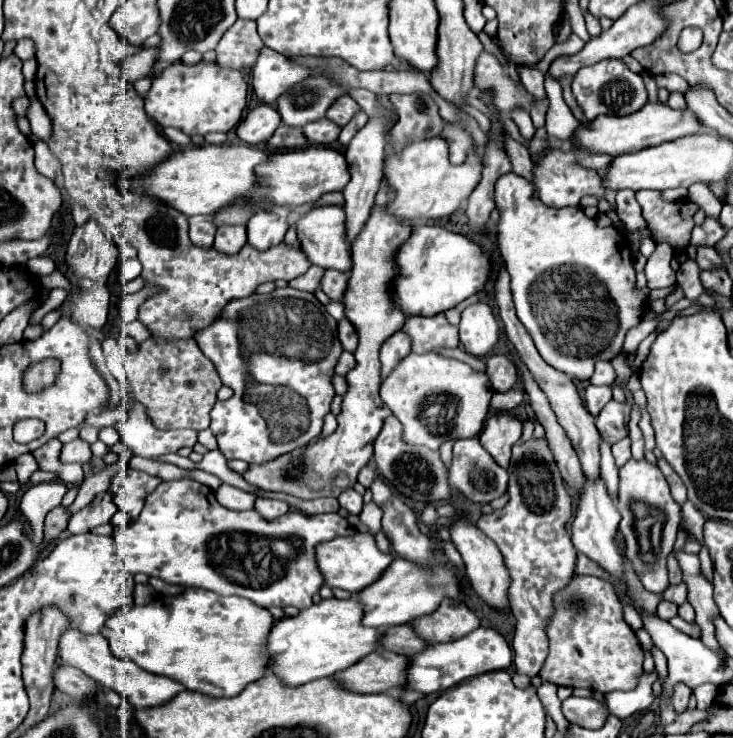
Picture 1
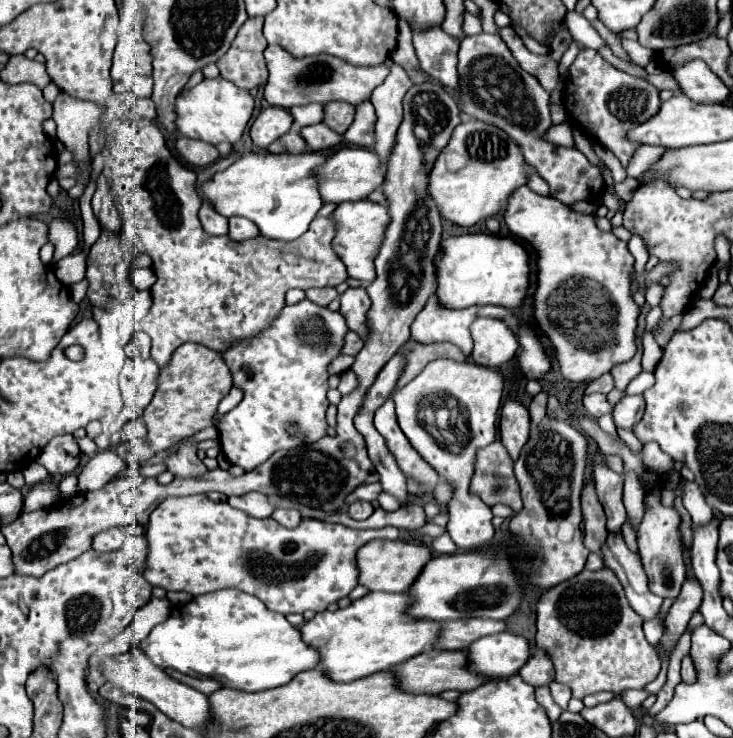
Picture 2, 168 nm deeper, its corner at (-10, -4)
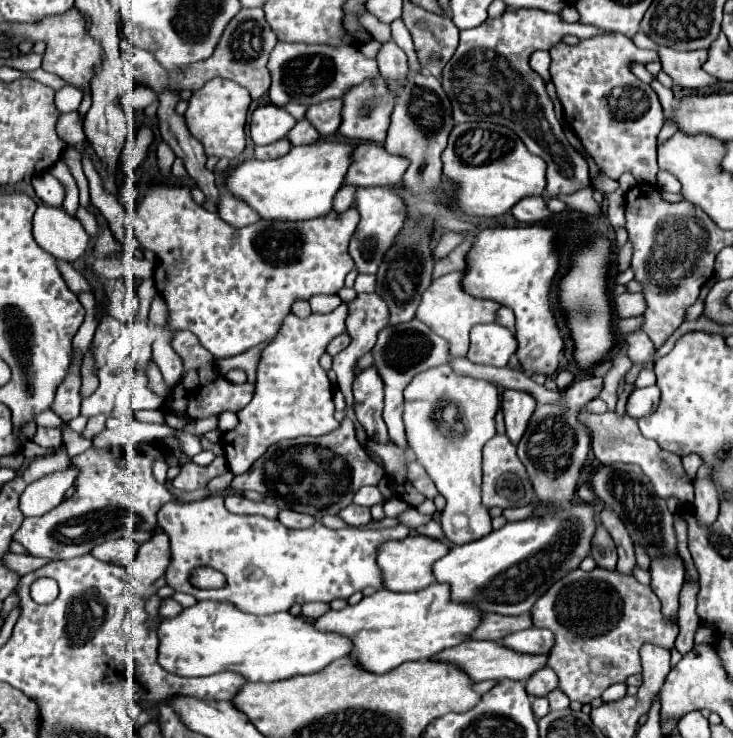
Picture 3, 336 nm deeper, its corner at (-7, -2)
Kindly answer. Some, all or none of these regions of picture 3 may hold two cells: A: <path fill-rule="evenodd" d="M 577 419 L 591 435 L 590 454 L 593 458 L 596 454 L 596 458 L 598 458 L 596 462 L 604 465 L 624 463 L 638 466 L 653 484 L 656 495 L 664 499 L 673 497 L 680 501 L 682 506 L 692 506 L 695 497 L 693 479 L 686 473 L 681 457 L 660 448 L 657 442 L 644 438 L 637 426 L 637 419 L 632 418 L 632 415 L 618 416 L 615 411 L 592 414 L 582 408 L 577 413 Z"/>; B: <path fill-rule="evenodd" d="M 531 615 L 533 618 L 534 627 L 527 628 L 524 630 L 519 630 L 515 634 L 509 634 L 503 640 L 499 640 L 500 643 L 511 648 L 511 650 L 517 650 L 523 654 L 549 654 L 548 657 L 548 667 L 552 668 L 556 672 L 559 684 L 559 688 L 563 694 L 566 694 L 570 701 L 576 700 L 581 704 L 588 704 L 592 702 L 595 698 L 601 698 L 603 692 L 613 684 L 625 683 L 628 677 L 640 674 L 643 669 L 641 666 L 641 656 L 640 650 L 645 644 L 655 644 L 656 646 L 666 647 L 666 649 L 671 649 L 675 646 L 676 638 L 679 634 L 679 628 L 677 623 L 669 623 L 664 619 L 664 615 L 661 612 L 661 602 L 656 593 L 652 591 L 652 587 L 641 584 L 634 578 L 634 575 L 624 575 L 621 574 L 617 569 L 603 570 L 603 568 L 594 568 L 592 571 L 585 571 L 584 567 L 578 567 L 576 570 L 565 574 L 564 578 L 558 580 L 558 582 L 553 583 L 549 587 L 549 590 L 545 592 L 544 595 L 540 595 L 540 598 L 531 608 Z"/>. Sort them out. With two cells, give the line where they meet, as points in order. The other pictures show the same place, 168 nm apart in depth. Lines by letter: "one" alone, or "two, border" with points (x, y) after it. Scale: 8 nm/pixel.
A: one
B: two, border (534, 627), (547, 628), (553, 633), (554, 641), (548, 651), (549, 653)

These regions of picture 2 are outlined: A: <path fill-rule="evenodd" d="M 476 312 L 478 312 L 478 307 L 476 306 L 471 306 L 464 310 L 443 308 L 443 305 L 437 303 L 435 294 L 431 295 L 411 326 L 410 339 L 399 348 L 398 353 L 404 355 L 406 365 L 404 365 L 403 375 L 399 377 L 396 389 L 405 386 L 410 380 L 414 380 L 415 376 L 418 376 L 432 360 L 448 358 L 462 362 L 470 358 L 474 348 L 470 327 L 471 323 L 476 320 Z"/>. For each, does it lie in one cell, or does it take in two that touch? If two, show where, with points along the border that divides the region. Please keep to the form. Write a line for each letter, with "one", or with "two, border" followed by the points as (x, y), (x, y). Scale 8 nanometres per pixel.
A: two, border (410, 339), (425, 344), (446, 341), (457, 346), (468, 357)

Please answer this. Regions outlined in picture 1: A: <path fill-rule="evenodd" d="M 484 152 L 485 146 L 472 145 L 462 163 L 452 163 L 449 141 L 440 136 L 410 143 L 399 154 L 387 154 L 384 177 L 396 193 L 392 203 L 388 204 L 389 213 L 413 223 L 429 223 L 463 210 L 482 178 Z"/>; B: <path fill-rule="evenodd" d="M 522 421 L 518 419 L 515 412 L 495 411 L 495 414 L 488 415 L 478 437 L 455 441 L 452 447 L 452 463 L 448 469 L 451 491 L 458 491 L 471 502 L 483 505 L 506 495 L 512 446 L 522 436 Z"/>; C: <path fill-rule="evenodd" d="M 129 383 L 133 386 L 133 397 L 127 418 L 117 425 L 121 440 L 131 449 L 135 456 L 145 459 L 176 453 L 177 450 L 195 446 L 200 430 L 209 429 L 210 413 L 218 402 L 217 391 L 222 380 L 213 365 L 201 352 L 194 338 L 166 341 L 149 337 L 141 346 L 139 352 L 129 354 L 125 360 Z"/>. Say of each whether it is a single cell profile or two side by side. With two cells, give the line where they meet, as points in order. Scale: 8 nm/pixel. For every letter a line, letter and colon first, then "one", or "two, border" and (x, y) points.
A: one
B: two, border (478, 437), (477, 439), (488, 454), (503, 468), (507, 469)
C: two, border (134, 398), (144, 407), (144, 413), (157, 428), (189, 428), (195, 429), (198, 432)

